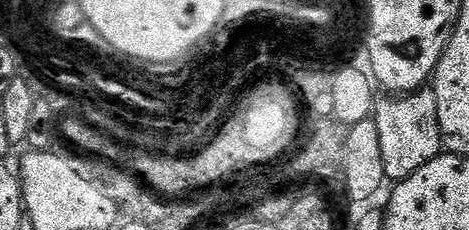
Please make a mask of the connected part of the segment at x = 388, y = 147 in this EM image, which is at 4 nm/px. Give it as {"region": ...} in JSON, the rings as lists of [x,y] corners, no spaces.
{"region":[[[422,87],[404,95],[386,96],[386,101],[378,100],[373,110],[372,121],[379,127],[379,143],[383,146],[383,171],[390,182],[396,183],[415,175],[431,159],[442,156],[443,138],[439,127],[439,111],[432,88]]]}

